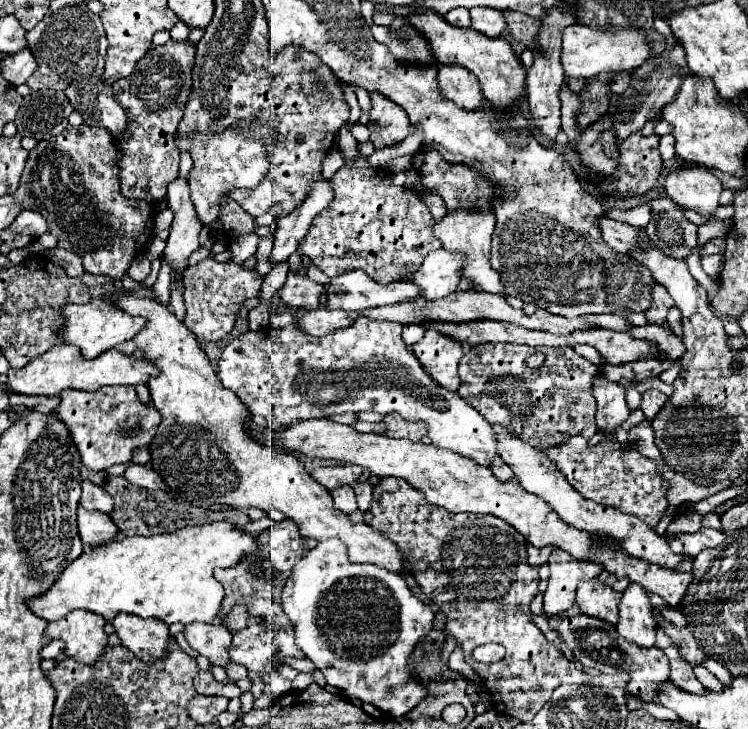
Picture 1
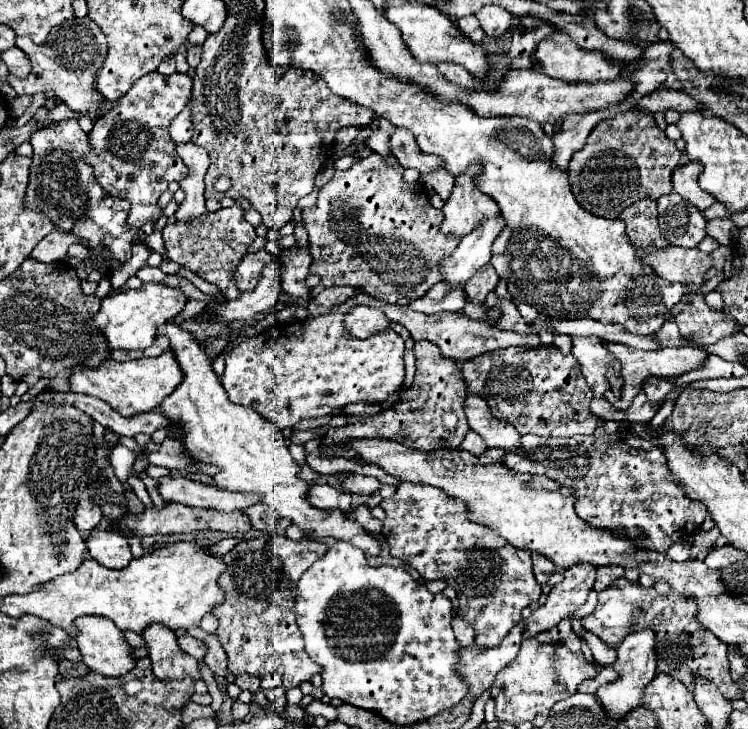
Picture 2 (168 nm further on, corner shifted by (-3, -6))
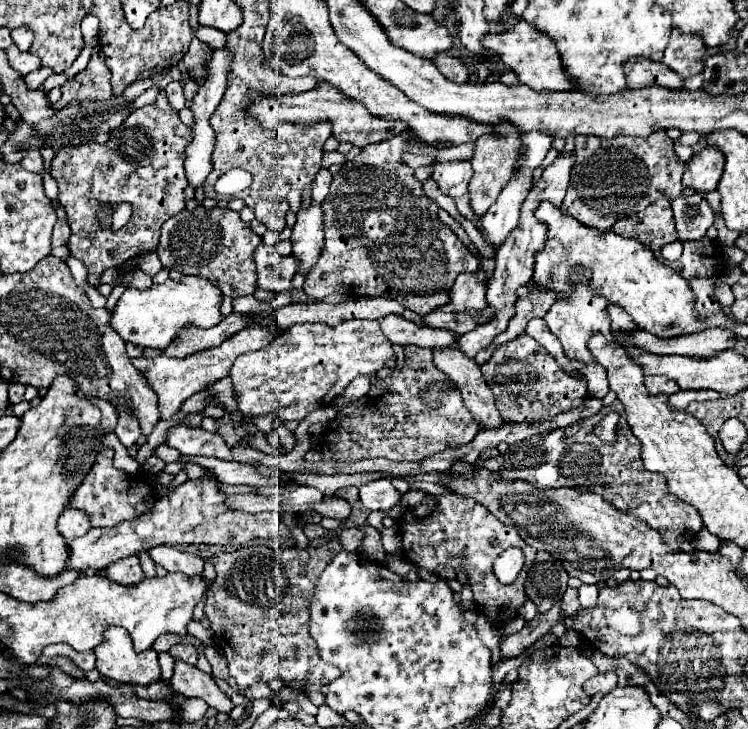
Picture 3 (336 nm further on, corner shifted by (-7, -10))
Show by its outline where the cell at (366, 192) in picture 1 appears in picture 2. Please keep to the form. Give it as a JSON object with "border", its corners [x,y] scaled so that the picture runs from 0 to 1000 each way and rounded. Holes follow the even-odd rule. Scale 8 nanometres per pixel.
{"border":[[[496,210],[493,215],[485,215],[480,218],[472,229],[461,232],[461,235],[448,235],[445,246],[437,248],[429,259],[426,259],[426,273],[418,284],[410,284],[405,287],[405,311],[410,314],[410,322],[413,322],[413,339],[416,339],[416,350],[418,350],[418,364],[416,364],[416,374],[418,377],[426,377],[429,380],[429,388],[434,394],[445,394],[445,391],[467,391],[467,394],[475,394],[480,399],[488,399],[493,402],[496,407],[504,407],[509,413],[517,413],[517,416],[533,416],[533,418],[544,418],[549,410],[560,410],[566,407],[582,388],[587,388],[587,355],[598,355],[598,350],[603,350],[603,344],[608,344],[608,339],[614,336],[614,328],[603,328],[600,322],[592,322],[592,317],[587,317],[587,306],[592,306],[592,289],[582,287],[576,278],[574,278],[574,267],[568,262],[568,257],[563,257],[560,251],[544,251],[539,246],[539,229],[533,226],[517,226],[515,215],[509,215],[507,210]]]}

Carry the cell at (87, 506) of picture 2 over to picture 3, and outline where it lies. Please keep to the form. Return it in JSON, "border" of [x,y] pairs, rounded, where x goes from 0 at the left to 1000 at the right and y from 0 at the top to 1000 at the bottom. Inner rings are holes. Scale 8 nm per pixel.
{"border":[[[90,698],[84,701],[84,706],[79,709],[79,728],[84,737],[90,739],[100,739],[114,734],[122,726],[119,717],[119,706],[114,706],[114,701],[103,701],[103,698]]]}

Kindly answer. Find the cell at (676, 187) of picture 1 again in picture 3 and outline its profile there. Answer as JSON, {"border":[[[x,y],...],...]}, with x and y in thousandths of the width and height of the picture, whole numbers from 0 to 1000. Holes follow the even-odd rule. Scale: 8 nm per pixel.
{"border":[[[943,202],[918,221],[910,248],[918,257],[926,257],[932,265],[945,267],[956,262],[964,237],[967,237],[967,213],[951,207],[951,202]]]}

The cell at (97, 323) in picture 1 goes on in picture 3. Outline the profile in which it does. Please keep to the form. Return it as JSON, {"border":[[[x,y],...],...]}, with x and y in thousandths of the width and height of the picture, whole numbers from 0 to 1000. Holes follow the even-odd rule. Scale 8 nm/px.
{"border":[[[242,380],[239,385],[223,383],[221,388],[199,396],[170,396],[151,424],[148,449],[154,449],[167,471],[178,471],[191,479],[218,479],[250,443],[269,449],[285,449],[285,443],[293,443],[295,407],[295,399],[271,380]]]}

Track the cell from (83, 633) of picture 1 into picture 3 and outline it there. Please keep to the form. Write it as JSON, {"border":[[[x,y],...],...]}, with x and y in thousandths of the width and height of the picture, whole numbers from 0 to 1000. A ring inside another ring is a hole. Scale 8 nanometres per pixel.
{"border":[[[143,860],[138,882],[132,882],[124,893],[130,898],[127,915],[138,929],[186,940],[199,940],[215,931],[210,896],[205,890],[183,896],[164,860]]]}

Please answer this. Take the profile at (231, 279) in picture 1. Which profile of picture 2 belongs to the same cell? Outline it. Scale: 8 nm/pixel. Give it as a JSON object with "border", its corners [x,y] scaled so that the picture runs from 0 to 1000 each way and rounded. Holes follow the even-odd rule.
{"border":[[[346,342],[341,347],[330,347],[325,353],[325,358],[320,361],[317,372],[311,374],[314,388],[320,391],[322,399],[336,399],[338,394],[344,394],[346,383],[349,383],[349,372],[357,361],[365,361],[368,353],[362,347],[357,347],[357,342]]]}

